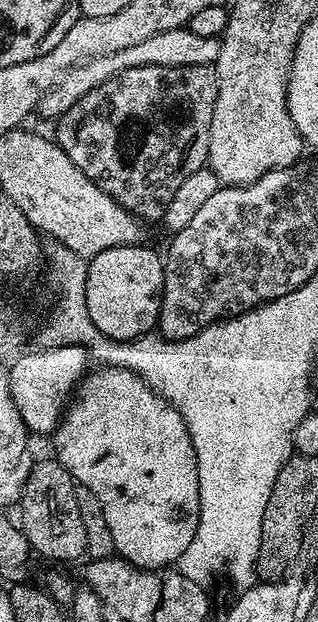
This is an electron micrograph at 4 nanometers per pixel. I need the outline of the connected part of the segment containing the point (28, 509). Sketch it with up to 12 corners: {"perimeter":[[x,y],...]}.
{"perimeter":[[37,461],[18,503],[33,551],[53,563],[86,555],[77,481]]}

